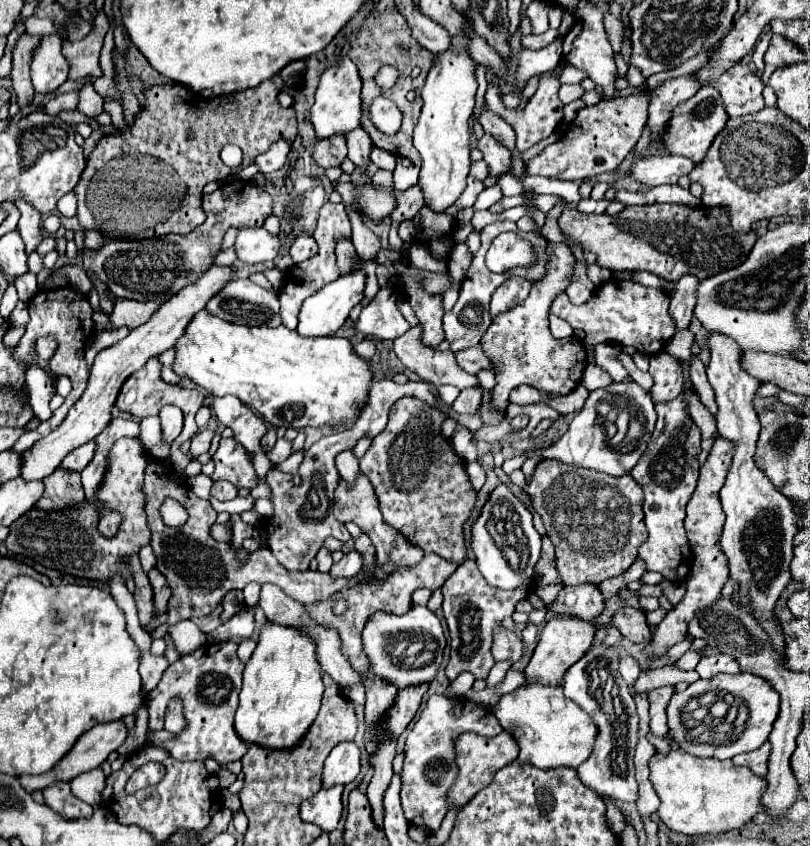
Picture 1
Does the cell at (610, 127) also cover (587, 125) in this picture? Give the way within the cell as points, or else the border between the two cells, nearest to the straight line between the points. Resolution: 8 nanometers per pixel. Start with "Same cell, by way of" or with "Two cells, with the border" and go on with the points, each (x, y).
Same cell, by way of (599, 130)

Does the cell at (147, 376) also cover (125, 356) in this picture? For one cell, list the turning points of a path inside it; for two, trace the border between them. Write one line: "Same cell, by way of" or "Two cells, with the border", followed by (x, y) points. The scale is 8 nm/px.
Two cells, with the border (115, 405), (126, 379), (129, 379), (130, 375), (133, 375), (138, 369), (144, 367), (148, 359), (157, 357)

